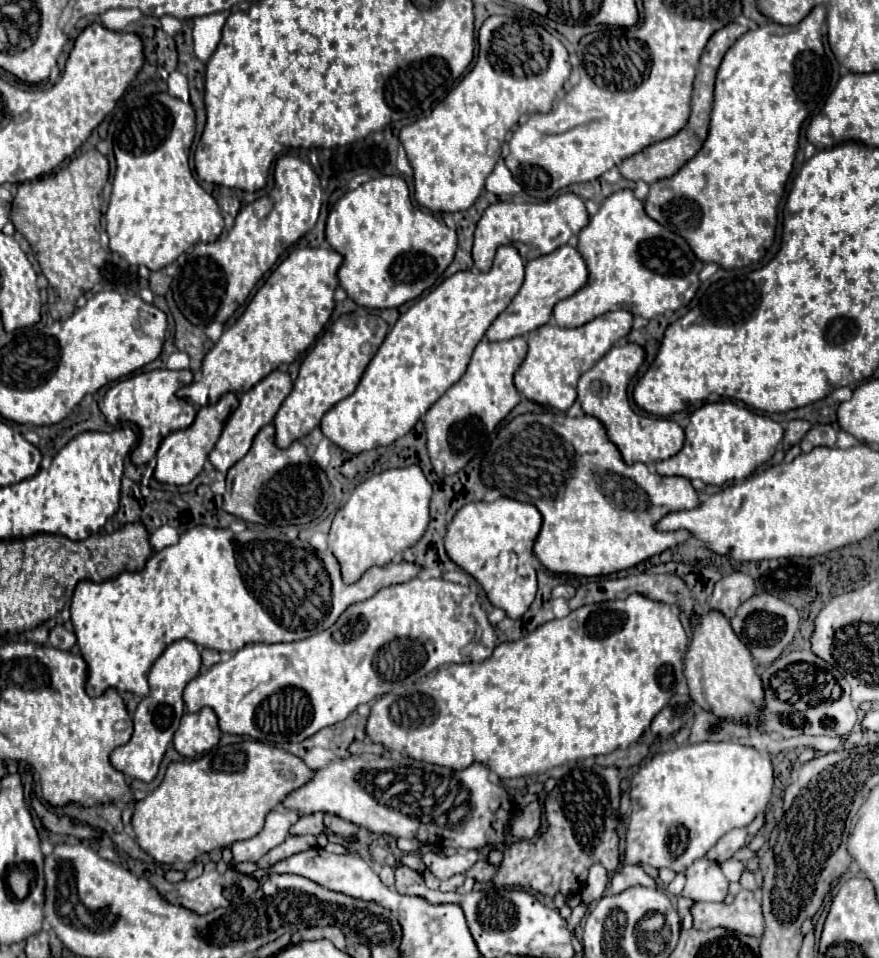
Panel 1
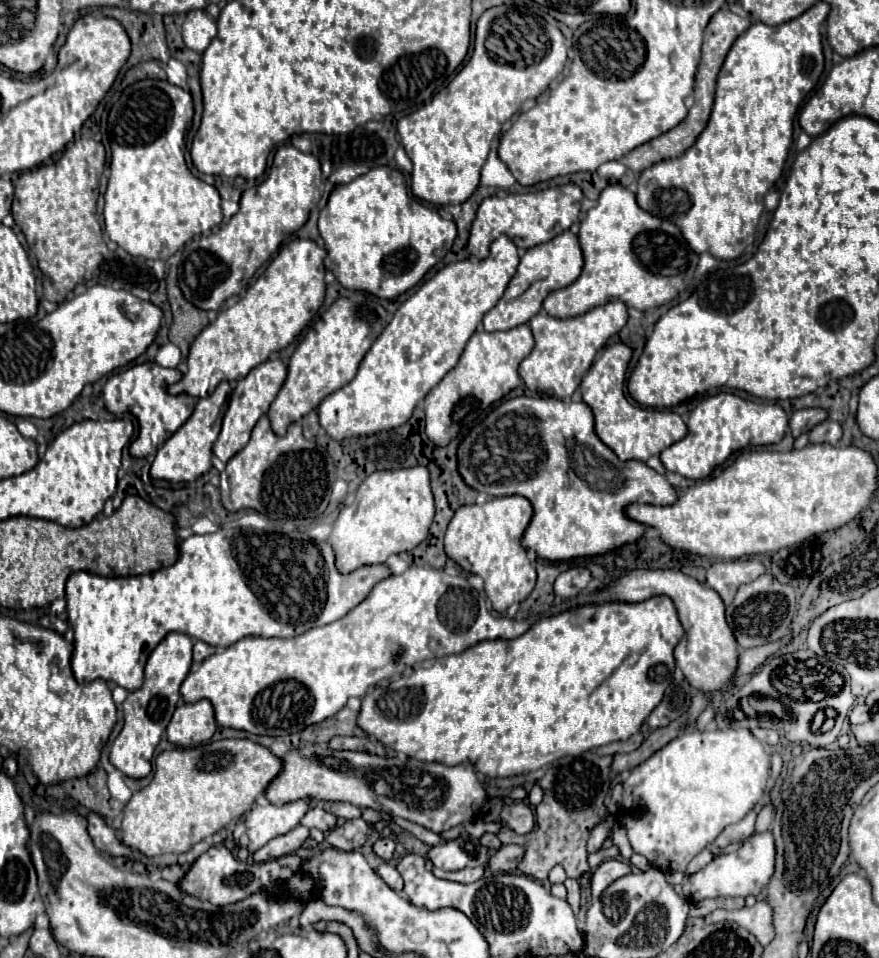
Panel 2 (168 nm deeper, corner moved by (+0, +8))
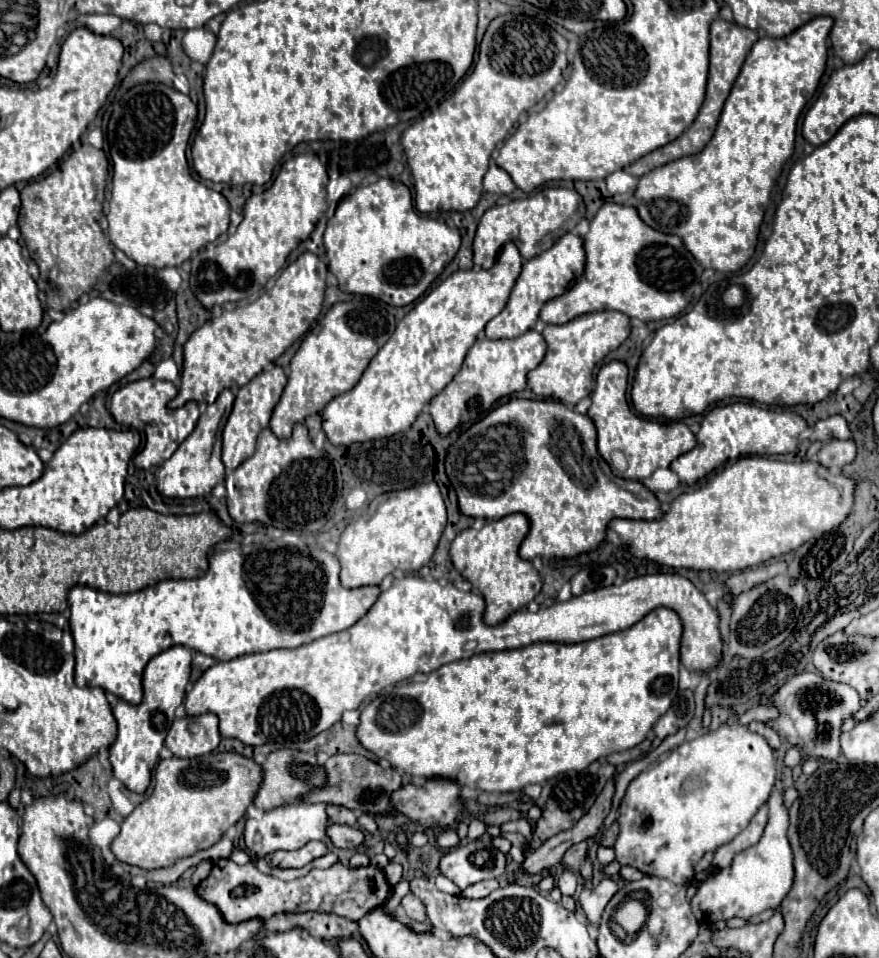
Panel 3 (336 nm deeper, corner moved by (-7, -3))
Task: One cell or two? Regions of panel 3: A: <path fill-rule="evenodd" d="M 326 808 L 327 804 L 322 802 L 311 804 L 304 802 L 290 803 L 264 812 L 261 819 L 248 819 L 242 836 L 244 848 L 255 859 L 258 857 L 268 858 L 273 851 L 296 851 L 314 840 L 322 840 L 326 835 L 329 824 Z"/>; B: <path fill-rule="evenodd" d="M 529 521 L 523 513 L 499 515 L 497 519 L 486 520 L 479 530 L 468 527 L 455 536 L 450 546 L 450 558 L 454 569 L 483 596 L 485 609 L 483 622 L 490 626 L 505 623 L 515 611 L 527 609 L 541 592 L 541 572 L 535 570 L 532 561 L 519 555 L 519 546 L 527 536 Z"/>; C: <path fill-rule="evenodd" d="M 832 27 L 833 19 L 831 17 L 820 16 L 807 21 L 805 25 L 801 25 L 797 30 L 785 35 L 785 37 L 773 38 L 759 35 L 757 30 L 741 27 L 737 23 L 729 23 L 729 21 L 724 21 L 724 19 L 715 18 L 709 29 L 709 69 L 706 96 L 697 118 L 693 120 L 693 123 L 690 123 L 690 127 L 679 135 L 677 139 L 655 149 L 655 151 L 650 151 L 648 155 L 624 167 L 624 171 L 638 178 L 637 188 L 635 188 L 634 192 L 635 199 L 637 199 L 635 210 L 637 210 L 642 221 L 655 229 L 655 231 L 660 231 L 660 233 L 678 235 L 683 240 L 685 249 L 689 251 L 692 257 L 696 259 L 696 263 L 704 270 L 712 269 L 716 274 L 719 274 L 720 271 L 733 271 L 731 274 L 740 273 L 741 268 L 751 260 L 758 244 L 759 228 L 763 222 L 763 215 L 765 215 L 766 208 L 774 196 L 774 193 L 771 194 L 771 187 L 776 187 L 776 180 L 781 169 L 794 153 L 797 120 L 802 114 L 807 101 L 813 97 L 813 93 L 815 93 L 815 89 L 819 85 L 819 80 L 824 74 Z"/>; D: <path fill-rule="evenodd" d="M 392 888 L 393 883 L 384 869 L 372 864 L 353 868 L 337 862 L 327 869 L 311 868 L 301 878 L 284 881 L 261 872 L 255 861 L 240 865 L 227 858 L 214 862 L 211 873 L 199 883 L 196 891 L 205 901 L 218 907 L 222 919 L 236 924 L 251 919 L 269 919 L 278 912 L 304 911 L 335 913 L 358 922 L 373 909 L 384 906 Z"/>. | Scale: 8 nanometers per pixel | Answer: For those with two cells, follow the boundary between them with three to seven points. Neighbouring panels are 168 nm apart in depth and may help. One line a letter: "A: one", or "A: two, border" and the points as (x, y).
A: one
B: one
C: two, border (760, 35), (748, 50), (724, 100), (714, 132), (702, 149), (656, 166), (638, 178)
D: one

